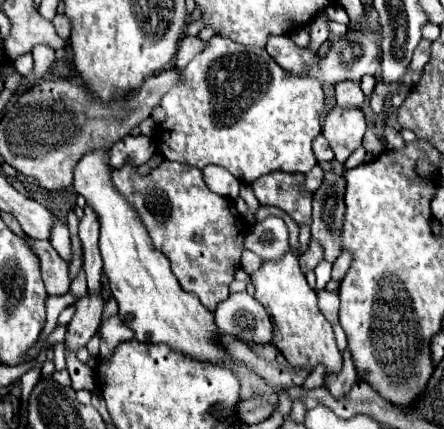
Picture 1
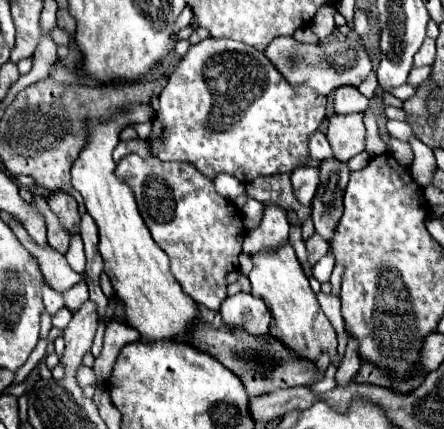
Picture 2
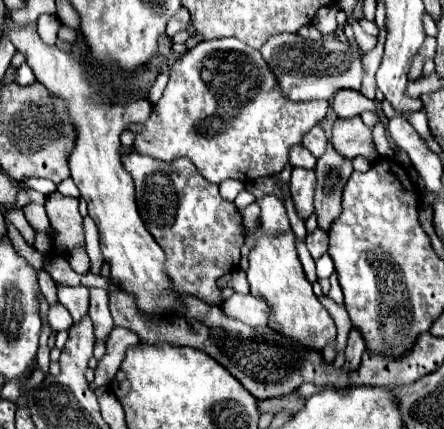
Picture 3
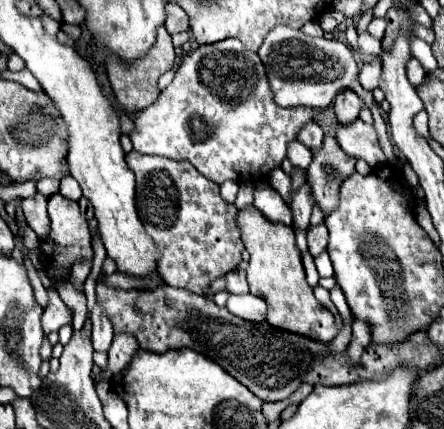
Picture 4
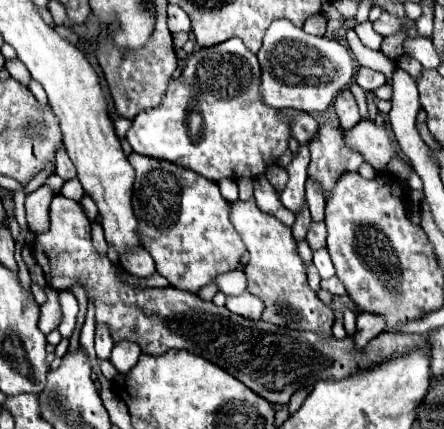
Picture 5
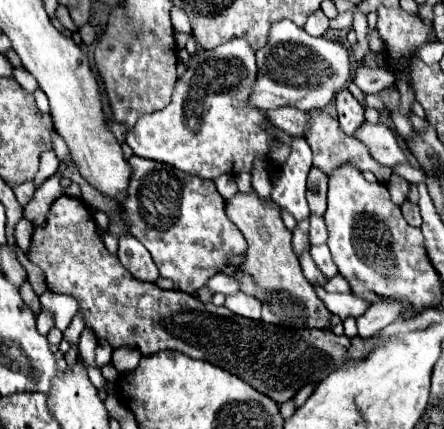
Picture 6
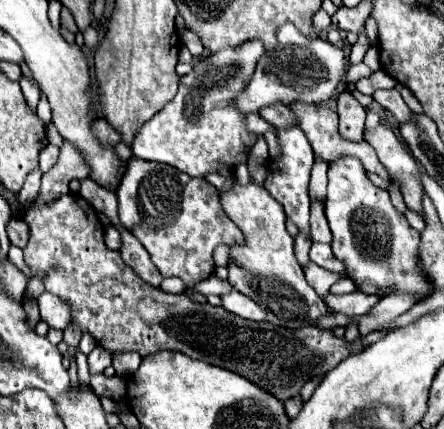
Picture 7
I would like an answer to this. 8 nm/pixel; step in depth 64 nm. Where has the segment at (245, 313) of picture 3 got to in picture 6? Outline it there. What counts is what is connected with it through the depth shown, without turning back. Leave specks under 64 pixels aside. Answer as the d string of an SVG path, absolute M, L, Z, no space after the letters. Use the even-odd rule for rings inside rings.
M244 292L226 296L224 306L228 310L232 310L234 314L238 314L238 316L244 316L244 318L250 318L250 320L260 320L260 308L262 308L262 304L256 298L244 294Z

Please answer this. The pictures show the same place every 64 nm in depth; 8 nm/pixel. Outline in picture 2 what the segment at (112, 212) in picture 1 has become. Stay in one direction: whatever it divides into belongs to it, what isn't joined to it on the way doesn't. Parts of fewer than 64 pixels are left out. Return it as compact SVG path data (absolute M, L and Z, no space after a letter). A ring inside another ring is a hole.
M150 104L120 108L106 120L90 118L86 144L72 164L72 186L82 194L86 210L100 230L100 254L104 258L104 270L114 286L116 296L124 300L128 324L142 334L144 342L184 338L190 322L196 316L196 302L182 292L180 284L172 276L168 256L152 240L150 230L138 212L132 188L114 172L116 162L112 152L118 146L120 132L126 126L150 120Z

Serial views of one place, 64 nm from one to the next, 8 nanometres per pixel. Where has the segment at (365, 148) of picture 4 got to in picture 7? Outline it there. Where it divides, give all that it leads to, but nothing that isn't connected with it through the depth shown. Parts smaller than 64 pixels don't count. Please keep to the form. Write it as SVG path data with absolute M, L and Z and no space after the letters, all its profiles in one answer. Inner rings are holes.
M380 124L374 130L366 130L364 140L376 150L380 162L390 174L390 180L400 186L406 206L412 212L424 216L424 208L422 208L424 186L420 182L420 170L412 154L398 140L398 136L388 126Z

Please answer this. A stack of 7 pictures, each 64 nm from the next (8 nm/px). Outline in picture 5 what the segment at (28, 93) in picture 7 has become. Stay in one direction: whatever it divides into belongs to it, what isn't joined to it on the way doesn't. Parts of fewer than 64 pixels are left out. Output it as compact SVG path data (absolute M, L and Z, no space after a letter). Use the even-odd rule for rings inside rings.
M8 60L8 62L6 62L6 70L10 72L10 76L12 76L14 80L18 80L18 82L24 84L24 86L28 86L30 80L32 80L30 72L26 70L26 66L24 66L20 60Z

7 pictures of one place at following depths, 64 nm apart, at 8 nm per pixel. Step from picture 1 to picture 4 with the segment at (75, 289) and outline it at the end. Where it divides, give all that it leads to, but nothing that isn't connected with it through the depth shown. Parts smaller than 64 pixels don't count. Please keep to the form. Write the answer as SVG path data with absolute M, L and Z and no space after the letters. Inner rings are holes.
M60 284L56 286L60 298L66 302L66 306L70 306L74 310L74 332L80 332L82 326L84 326L84 320L86 320L86 296L84 292L78 292L72 284Z

